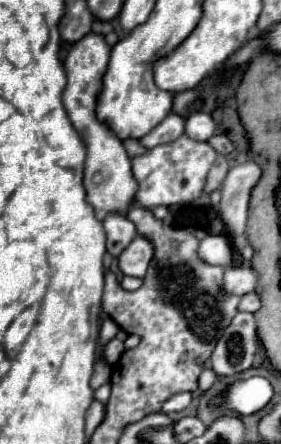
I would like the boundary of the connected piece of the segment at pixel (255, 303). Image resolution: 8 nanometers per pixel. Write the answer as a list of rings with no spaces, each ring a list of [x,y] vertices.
[[[257,292],[245,294],[245,296],[241,298],[241,302],[239,302],[239,310],[241,310],[241,312],[251,312],[251,314],[255,314],[259,308],[261,308],[261,298],[259,298]]]

